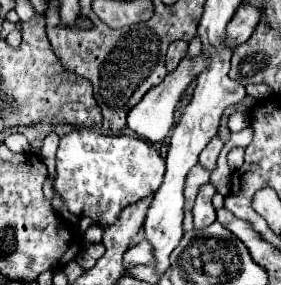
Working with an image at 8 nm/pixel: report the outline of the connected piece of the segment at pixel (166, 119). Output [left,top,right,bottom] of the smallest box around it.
[128,54,208,144]

